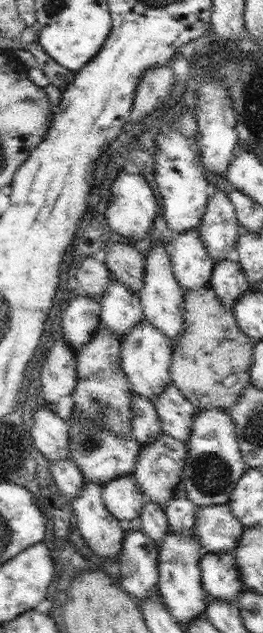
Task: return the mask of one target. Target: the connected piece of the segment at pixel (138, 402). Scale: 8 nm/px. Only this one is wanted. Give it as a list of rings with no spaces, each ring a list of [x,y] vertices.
[[[132,395],[132,431],[131,436],[140,446],[146,446],[162,433],[161,420],[158,418],[154,403],[146,397]]]

